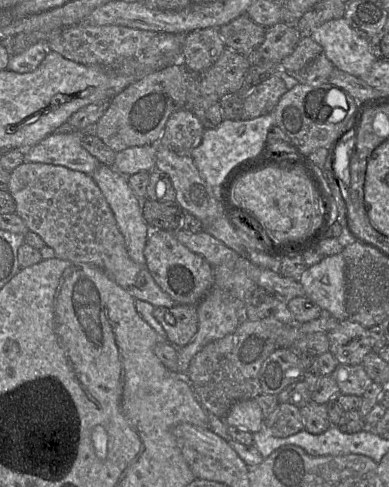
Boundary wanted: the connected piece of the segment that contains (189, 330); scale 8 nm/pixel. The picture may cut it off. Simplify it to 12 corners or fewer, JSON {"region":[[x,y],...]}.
{"region":[[197,305],[154,307],[176,348],[198,331]]}

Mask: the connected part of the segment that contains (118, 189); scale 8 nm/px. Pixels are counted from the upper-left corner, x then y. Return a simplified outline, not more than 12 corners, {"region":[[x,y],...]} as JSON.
{"region":[[101,164],[91,177],[124,237],[130,258],[146,264],[151,228],[124,176]]}

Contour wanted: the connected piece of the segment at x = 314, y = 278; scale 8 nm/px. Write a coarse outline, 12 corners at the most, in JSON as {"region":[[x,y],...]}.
{"region":[[326,256],[299,282],[324,314],[347,319],[345,261]]}

